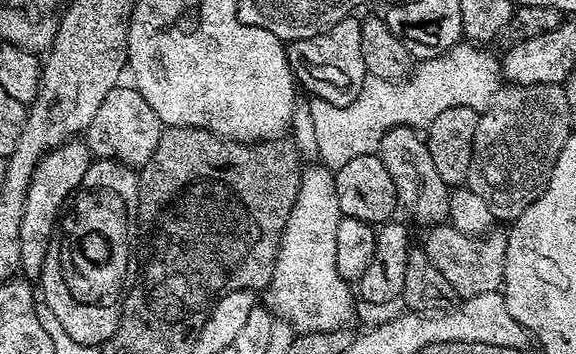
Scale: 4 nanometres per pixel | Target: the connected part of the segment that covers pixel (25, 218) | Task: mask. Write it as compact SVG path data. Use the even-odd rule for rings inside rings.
M74 139L49 150L36 163L36 170L33 171L29 183L29 191L25 195L25 207L21 215L19 232L21 243L19 268L24 278L35 279L42 273L45 255L51 246L51 238L55 236L57 222L65 206L70 202L72 193L81 183L81 179L85 179L85 171L89 171L92 160L93 154L86 140Z

